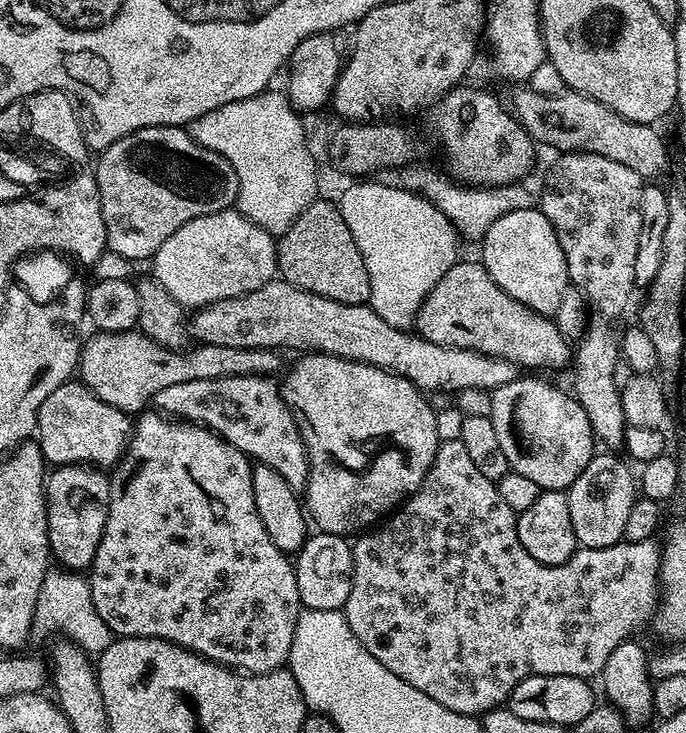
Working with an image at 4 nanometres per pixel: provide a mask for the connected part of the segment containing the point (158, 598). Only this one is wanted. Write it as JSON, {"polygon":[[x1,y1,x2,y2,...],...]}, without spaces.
{"polygon":[[155,410,145,411,140,418,140,421,138,419,135,421,128,447,110,476,106,530,102,534,102,542,98,542,98,550,90,569,88,584,99,617,117,637,141,636,168,640,171,644,197,652,207,660,222,664,226,668,243,670,249,674,283,669,287,665,290,646,294,642,294,626,300,617,302,605,296,581,296,569,289,553,278,550,278,546,270,542,270,534,266,534,266,526,262,526,262,518,254,502,253,461,228,440,224,440,209,428,203,428,201,424,190,424,169,418]]}

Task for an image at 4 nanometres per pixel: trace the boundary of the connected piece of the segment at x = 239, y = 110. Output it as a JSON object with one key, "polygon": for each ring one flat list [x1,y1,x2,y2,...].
{"polygon":[[265,90,250,98,242,98,238,102,226,102,226,106,218,106,218,110,210,110,210,114,202,114,202,118,194,118,186,126,186,131,194,142,222,154,230,166,234,166,234,174,238,174,238,194,235,211,241,212,250,222,262,226,273,238,284,235,290,226,317,199,316,192,316,160,312,157,312,148,308,145,308,136,304,133,301,113,293,108,283,91]]}

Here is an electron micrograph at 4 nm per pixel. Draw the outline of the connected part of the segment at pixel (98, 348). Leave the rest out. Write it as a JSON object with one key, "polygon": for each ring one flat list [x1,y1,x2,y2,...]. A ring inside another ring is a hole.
{"polygon":[[96,330,91,334,93,336,89,340,87,337,80,349,79,379,93,394,102,398,102,402,129,414,147,409,154,394,158,394,158,390,166,390,166,386,178,386,178,382,241,374,272,378,277,375,275,372,280,368,281,353,270,348,235,348,200,344,193,356,184,356,188,354,181,354,175,348,162,346,139,330,131,332]]}

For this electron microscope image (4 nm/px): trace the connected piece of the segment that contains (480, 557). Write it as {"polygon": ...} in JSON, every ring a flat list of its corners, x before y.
{"polygon":[[459,438,441,439,438,450,434,454,434,462,422,478,418,490,412,493,399,508,395,509,379,526,365,531,355,537,351,545,353,554,353,582,349,597,342,609,350,630,354,630,354,638,386,666,402,682,410,682,414,690,422,690,434,702,442,702,446,710,454,710,458,714,479,717,492,708,501,707,507,701,508,695,527,676,583,676,585,678,599,677,600,671,606,666,606,658,610,658,614,646,629,639,640,627,647,625,656,615,658,607,658,589,660,586,660,549,661,545,655,539,642,542,624,540,614,546,601,548,577,547,574,555,564,564,543,564,530,554,526,554,526,546,518,542,516,529,517,512,510,510,498,494,496,481,485,476,474,467,470,453]]}

